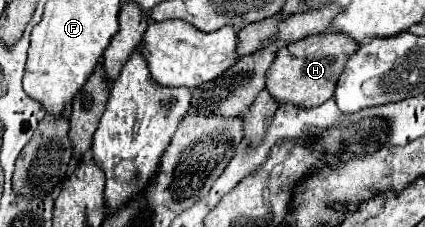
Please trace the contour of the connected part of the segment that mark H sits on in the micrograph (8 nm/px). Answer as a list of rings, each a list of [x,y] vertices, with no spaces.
[[[329,31],[313,37],[309,35],[297,43],[289,43],[277,53],[275,63],[267,73],[267,89],[281,103],[317,107],[317,103],[323,103],[333,95],[337,79],[357,47],[359,45],[353,43],[353,39],[345,39],[345,35]]]

